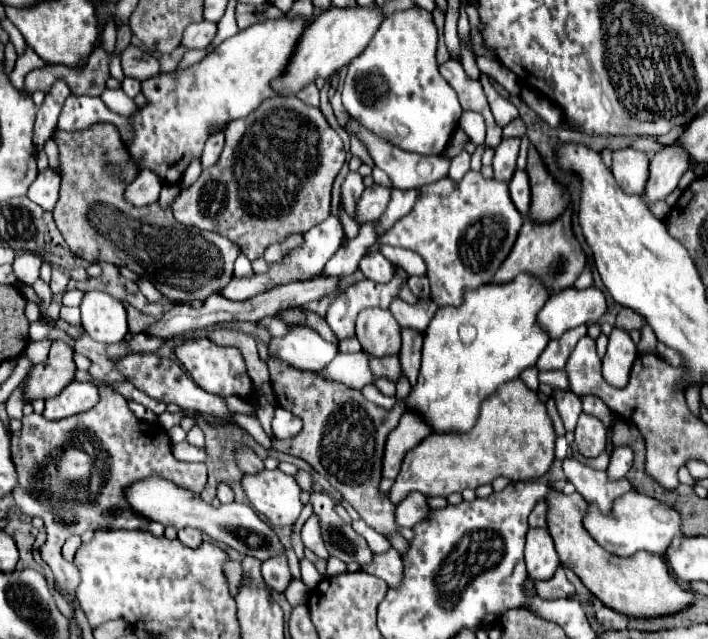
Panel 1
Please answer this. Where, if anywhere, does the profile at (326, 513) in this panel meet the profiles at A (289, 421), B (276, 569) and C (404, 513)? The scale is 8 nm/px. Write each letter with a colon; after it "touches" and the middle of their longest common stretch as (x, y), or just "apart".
A: apart
B: apart
C: apart

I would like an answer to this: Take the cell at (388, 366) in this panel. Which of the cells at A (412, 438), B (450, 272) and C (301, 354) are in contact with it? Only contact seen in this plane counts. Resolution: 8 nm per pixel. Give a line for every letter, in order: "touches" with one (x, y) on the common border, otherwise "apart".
A: apart
B: apart
C: apart

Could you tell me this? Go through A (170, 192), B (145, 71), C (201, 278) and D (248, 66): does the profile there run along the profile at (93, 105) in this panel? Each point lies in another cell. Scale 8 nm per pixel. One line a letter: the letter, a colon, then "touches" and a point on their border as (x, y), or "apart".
A: apart
B: apart
C: touches (93, 125)
D: touches (132, 130)

